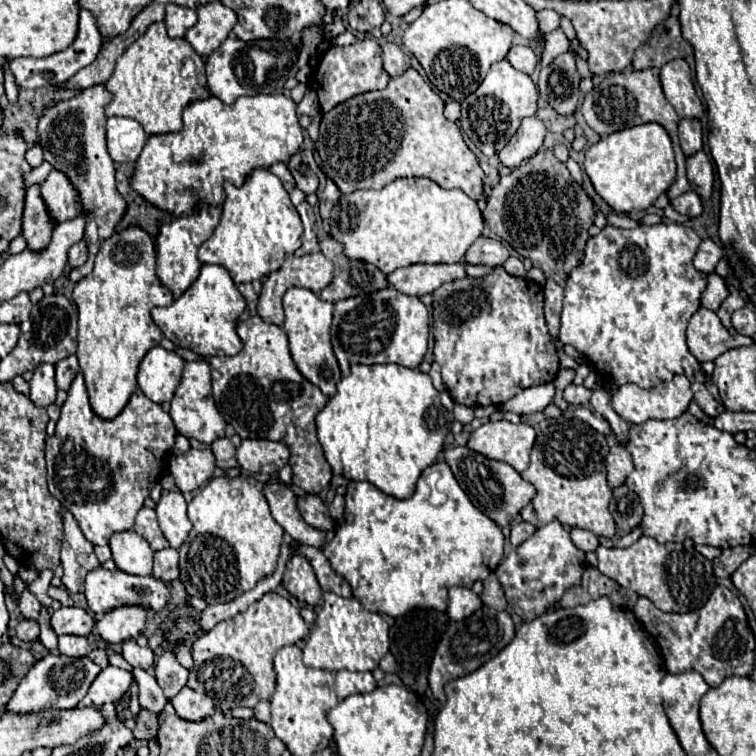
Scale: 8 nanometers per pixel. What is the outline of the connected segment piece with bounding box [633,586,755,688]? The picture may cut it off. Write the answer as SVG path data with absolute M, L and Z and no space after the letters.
M717 586L703 608L687 614L661 612L647 598L639 598L633 612L643 622L645 630L657 640L667 672L677 674L697 670L711 688L719 686L727 676L751 676L755 668L755 638L747 624L743 604L729 588Z

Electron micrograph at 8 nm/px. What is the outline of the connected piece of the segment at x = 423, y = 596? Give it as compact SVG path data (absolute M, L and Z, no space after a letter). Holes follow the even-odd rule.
M441 460L419 476L415 494L407 500L387 496L369 482L349 482L345 492L345 514L337 520L335 536L323 548L323 554L327 556L331 568L353 586L353 596L365 610L387 616L403 616L413 608L445 610L447 590L451 586L471 588L475 580L485 580L503 560L503 534L489 516L471 504L453 478L451 468ZM435 470L441 470L441 494L445 496L445 502L441 504L429 502L431 488L425 482L425 476Z

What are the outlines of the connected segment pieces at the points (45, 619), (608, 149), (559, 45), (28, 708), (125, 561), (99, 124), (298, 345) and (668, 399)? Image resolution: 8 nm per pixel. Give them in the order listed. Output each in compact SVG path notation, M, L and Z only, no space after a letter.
M43 606L43 610L41 610L41 616L39 616L39 626L41 626L41 636L39 636L39 640L41 640L41 644L47 648L47 650L55 650L57 648L57 634L53 632L53 628L51 628L51 624L49 624L49 614L47 614L47 608Z
M655 122L613 132L585 150L585 172L591 178L595 192L615 212L643 212L675 182L671 138L665 128Z
M557 28L557 30L553 30L553 32L547 34L541 60L543 60L543 64L549 64L555 56L559 56L559 54L563 54L563 52L567 52L567 50L569 50L569 40L567 40L567 36L563 34L563 30Z
M47 654L41 658L33 668L27 672L27 676L21 680L19 688L11 696L9 704L5 706L7 712L17 712L17 714L31 714L31 712L41 712L41 710L69 710L79 704L79 700L87 694L87 688L99 674L99 666L89 660L73 660L63 654Z
M127 530L111 536L111 552L119 570L137 576L149 576L153 570L153 550L145 538Z
M93 84L77 92L73 98L59 100L45 108L37 124L45 162L49 162L55 170L63 172L69 178L69 182L77 190L81 214L85 214L87 224L97 224L99 240L109 238L115 232L117 222L127 212L127 202L115 186L115 166L105 146L105 106L111 98L113 94L105 88L105 84Z
M289 288L287 294L283 296L283 308L285 308L285 324L283 330L289 336L289 350L293 356L293 362L297 370L311 382L315 384L327 398L333 396L337 380L341 380L341 370L339 362L333 354L331 348L331 314L333 314L333 304L321 300L317 294L305 288Z
M675 376L671 382L663 382L655 388L649 388L649 390L643 390L637 384L623 384L613 392L611 406L625 422L643 424L645 420L651 420L651 418L667 420L667 418L681 416L687 410L691 398L693 398L693 392L691 392L689 380L685 376Z

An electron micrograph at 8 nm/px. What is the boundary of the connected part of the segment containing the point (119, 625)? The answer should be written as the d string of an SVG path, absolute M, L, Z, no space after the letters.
M121 606L97 620L97 634L109 644L121 644L137 638L145 628L147 610L141 606Z

